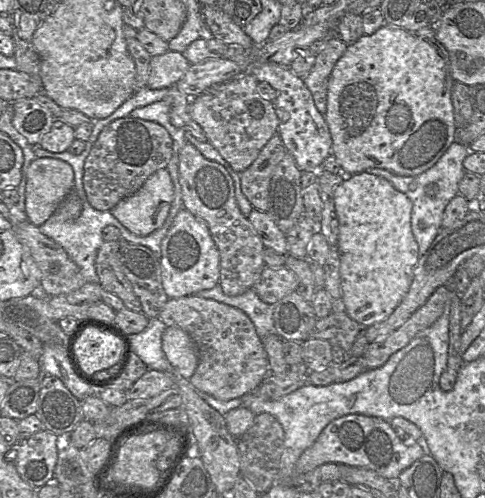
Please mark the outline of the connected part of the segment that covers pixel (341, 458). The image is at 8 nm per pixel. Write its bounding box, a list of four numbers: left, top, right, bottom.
[296,414,425,481]

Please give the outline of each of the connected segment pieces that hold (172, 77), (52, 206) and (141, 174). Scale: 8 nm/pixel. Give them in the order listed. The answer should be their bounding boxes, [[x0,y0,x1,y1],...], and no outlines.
[[147,50,189,88],[25,158,73,227],[83,116,172,211]]

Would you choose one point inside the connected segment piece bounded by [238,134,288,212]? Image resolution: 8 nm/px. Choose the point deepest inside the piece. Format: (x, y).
(255, 180)

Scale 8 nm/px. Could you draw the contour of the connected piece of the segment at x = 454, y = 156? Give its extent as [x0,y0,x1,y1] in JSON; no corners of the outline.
[365,142,469,255]

